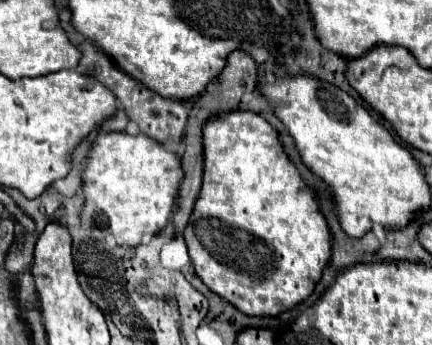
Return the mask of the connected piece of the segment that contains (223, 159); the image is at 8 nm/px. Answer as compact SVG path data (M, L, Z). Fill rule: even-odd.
M234 110L204 126L204 182L194 204L184 240L200 280L248 316L280 316L306 300L332 258L328 222L318 206L316 190L304 182L288 158L280 134L262 116Z

